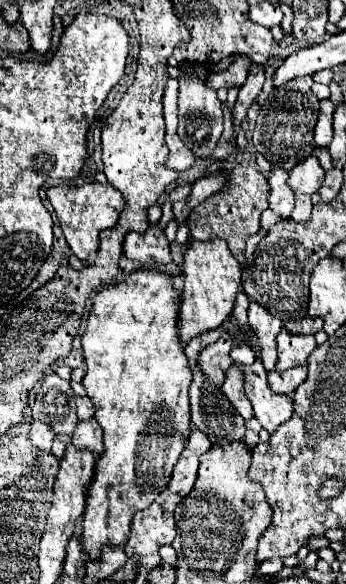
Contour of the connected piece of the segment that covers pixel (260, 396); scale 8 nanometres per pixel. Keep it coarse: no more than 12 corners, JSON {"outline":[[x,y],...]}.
{"outline":[[260,360],[234,364],[254,418],[270,434],[292,416],[292,398],[270,392]]}

